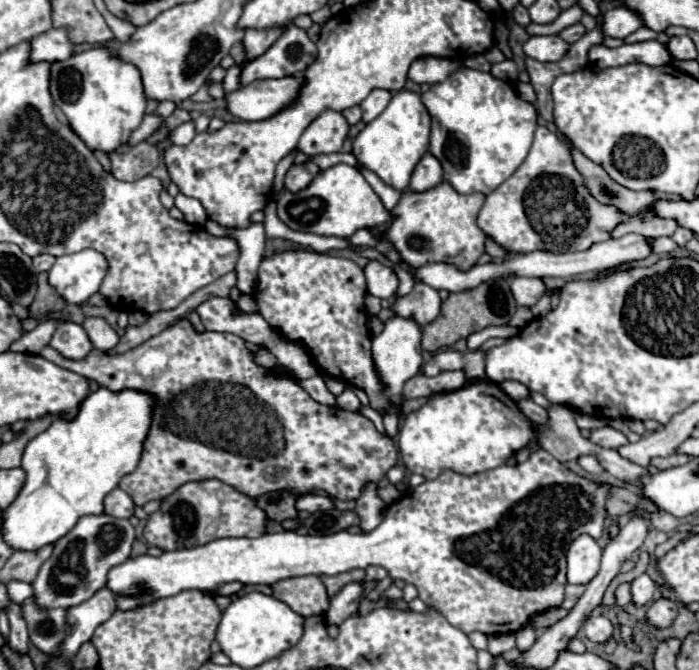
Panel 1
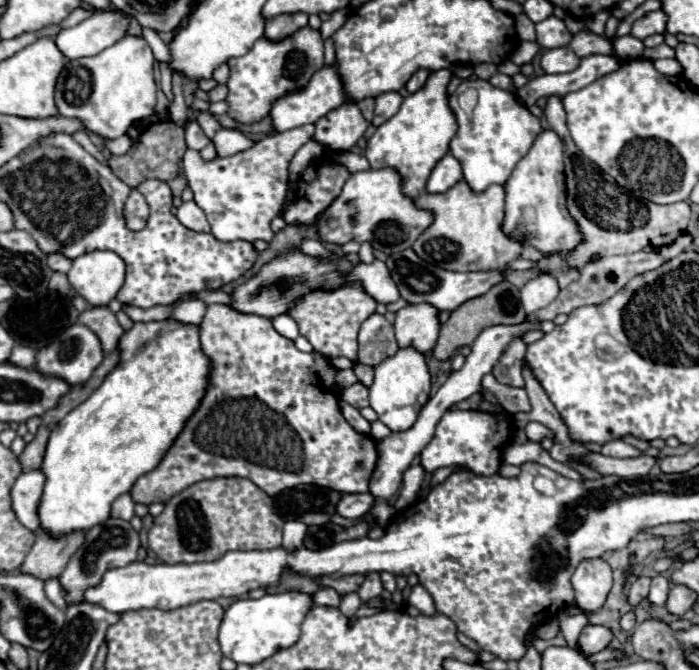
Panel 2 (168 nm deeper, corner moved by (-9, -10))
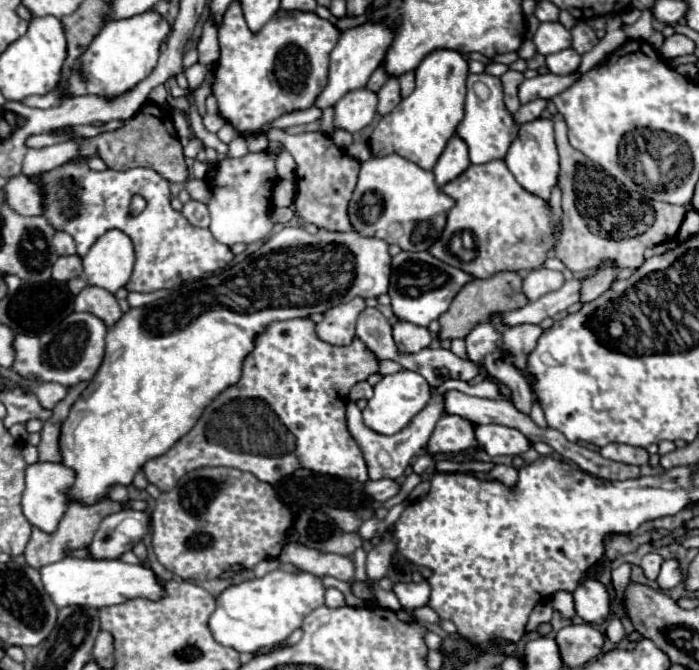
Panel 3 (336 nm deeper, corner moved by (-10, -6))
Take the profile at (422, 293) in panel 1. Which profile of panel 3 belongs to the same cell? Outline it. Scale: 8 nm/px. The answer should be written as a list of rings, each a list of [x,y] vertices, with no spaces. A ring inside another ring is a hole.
[[[397,320],[393,324],[393,340],[401,352],[419,352],[431,344],[433,336],[423,326],[417,326],[405,320]]]

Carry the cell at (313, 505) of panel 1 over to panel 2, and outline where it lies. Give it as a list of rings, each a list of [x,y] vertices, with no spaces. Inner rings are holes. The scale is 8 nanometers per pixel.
[[[364,492],[364,494],[344,494],[342,500],[338,502],[336,510],[344,518],[362,518],[364,514],[370,512],[372,506],[374,506],[374,496],[370,496],[370,492]]]

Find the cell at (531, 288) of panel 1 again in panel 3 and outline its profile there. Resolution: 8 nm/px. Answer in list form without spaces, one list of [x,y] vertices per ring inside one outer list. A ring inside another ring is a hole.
[[[537,268],[537,270],[531,270],[525,280],[523,280],[523,292],[525,296],[533,302],[533,300],[539,300],[541,296],[549,294],[549,292],[555,292],[563,286],[565,278],[561,272],[557,270],[547,270],[547,268]]]

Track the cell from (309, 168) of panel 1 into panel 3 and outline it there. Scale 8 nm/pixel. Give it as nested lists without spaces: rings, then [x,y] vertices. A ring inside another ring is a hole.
[[[269,130],[267,138],[279,142],[297,162],[297,196],[295,196],[297,214],[305,222],[315,224],[317,228],[337,232],[351,230],[351,224],[347,220],[347,204],[355,188],[359,162],[351,158],[345,150],[337,148],[329,136],[319,132],[291,136],[285,134],[283,130]]]

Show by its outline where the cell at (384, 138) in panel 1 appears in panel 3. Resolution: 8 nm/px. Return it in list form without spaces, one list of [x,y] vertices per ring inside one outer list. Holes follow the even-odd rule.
[[[435,50],[431,52],[415,70],[415,90],[411,96],[399,102],[399,106],[383,116],[369,140],[373,156],[383,158],[387,154],[399,154],[415,162],[423,170],[431,170],[441,156],[445,144],[455,134],[459,122],[463,120],[465,104],[465,78],[467,62],[455,50]]]

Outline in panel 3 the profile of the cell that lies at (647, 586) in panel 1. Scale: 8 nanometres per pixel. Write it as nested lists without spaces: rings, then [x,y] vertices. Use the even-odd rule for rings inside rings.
[[[665,560],[657,578],[657,584],[661,590],[671,590],[675,588],[679,582],[683,580],[683,574],[679,570],[679,562],[677,560]]]

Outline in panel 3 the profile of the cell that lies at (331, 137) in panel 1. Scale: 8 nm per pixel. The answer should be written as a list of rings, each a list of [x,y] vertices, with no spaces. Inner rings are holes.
[[[355,90],[355,92],[347,92],[347,96],[343,96],[335,106],[335,118],[333,124],[335,128],[341,128],[345,132],[359,132],[365,126],[369,126],[377,114],[377,96],[367,90]]]

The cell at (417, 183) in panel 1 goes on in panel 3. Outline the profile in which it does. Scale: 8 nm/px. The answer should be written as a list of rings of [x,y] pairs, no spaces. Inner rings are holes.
[[[453,136],[443,154],[439,156],[435,168],[433,168],[433,174],[435,174],[435,182],[439,186],[455,180],[461,172],[465,172],[469,168],[469,154],[467,154],[467,146],[463,144],[463,140],[459,140],[459,136]]]

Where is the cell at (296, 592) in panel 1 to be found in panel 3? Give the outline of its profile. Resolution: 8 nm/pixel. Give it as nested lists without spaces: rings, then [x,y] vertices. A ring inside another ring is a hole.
[[[329,588],[327,594],[325,594],[325,604],[329,608],[337,608],[337,606],[345,606],[345,600],[343,600],[343,594],[335,588]]]

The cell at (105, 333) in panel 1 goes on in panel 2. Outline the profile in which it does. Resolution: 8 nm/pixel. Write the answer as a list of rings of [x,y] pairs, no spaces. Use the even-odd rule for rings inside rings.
[[[94,306],[90,310],[80,312],[78,322],[88,326],[100,338],[104,352],[114,352],[118,348],[118,340],[124,330],[108,306]]]

